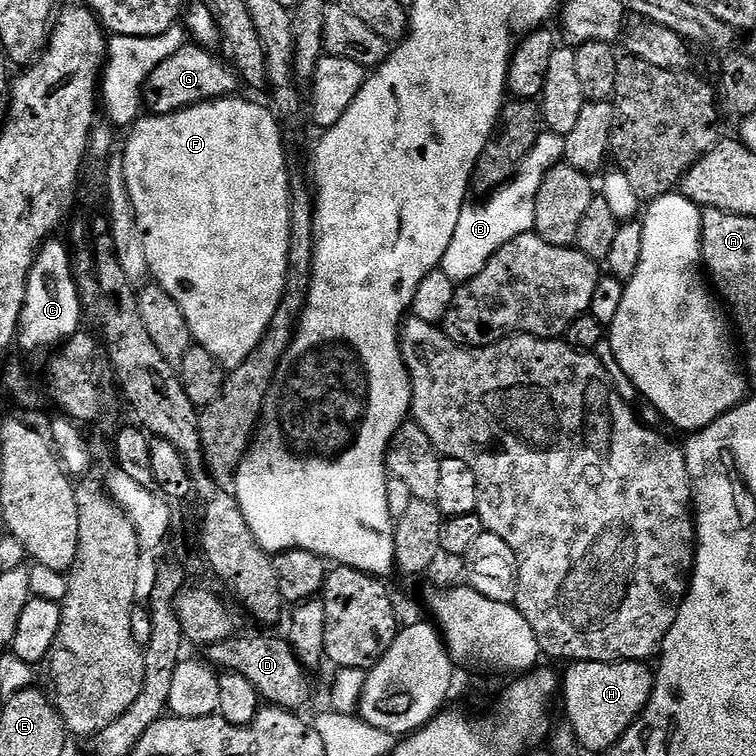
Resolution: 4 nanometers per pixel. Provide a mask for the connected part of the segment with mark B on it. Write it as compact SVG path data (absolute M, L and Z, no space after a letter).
M541 131L539 138L536 139L530 150L530 154L526 154L526 158L516 169L516 175L503 188L496 189L483 202L476 202L480 204L465 203L464 207L460 209L457 225L453 228L453 236L450 237L449 244L445 247L445 254L438 267L444 279L451 280L457 285L467 284L484 269L486 262L499 248L506 246L506 242L514 242L514 238L529 235L533 231L535 199L538 198L539 187L542 186L543 179L546 178L548 171L561 163L564 153L564 139L565 137L558 136L555 132Z

